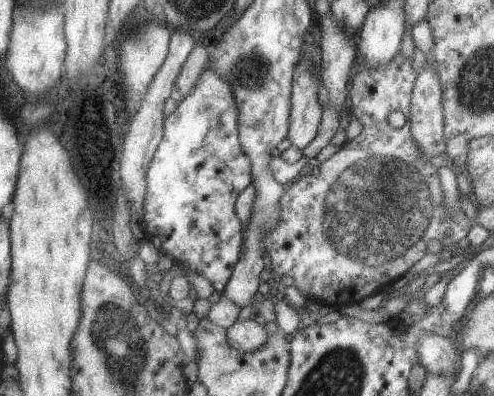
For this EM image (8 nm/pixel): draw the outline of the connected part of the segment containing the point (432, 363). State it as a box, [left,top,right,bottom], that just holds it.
[416,333,461,375]

